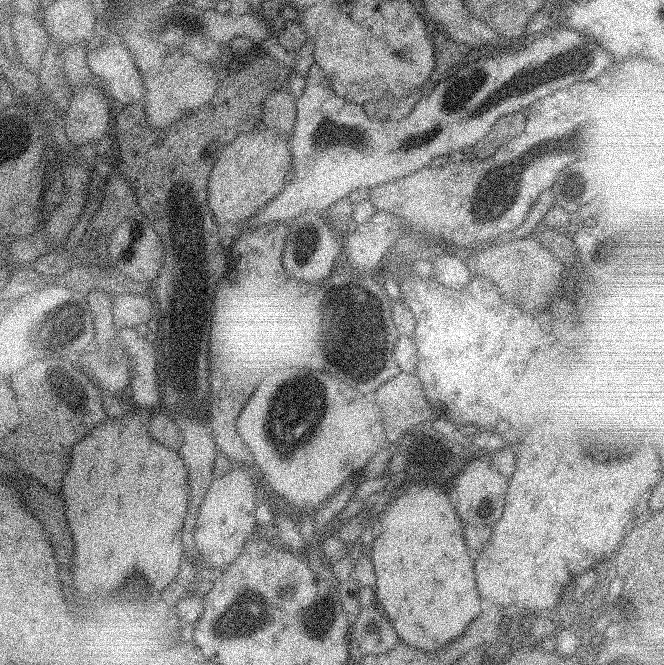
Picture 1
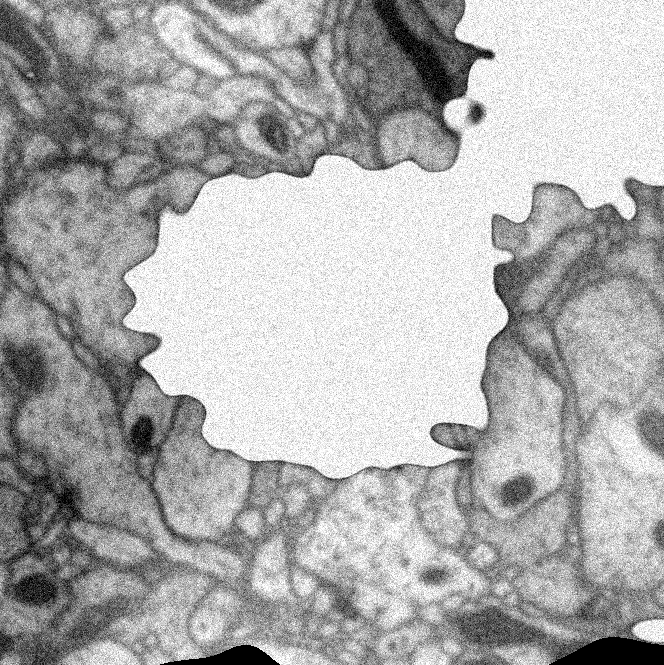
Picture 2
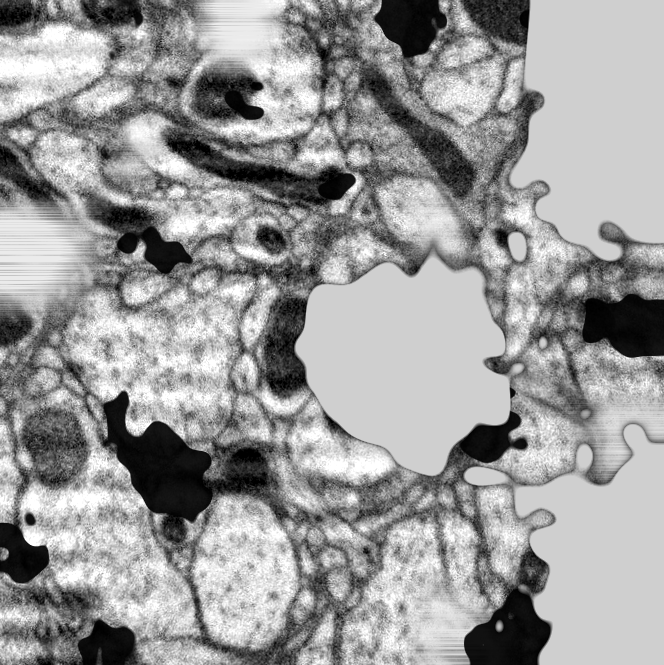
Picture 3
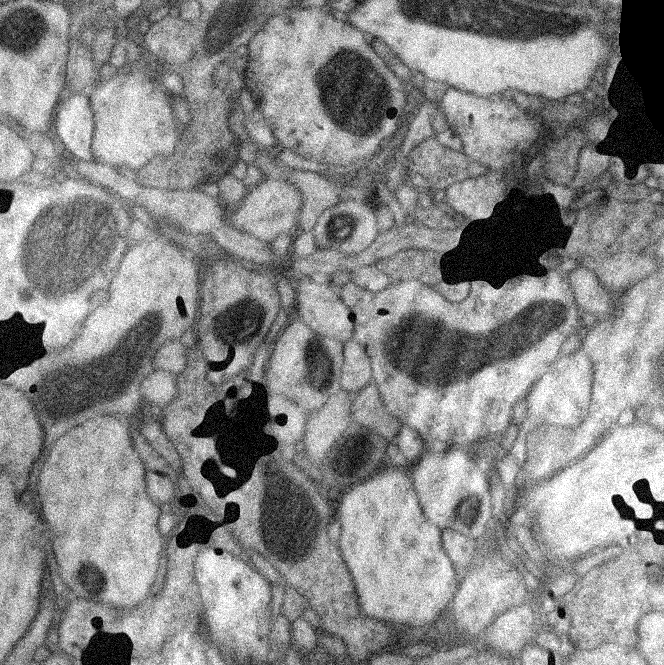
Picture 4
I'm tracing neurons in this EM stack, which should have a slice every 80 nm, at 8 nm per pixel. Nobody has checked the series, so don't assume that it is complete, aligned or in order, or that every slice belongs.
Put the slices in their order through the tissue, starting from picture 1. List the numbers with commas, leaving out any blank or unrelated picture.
1, 3, 2, 4

